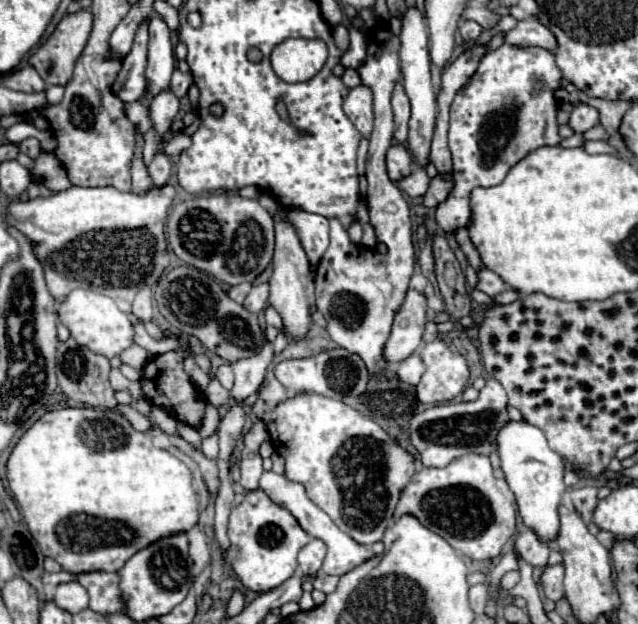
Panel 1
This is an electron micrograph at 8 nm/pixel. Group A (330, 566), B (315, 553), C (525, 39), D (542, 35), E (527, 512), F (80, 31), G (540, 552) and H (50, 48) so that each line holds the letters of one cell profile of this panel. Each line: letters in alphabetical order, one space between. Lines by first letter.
A
B
C D
E
F H
G

